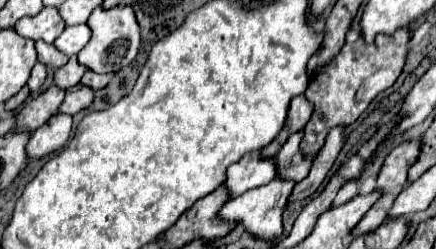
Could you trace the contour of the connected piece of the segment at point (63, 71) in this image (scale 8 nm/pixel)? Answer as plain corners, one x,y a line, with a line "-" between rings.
70,57
64,67
56,69
56,73
54,73
54,83
56,83
58,87
62,87
62,89
70,89
70,87
74,87
76,83
80,83
84,71
86,71
86,69
76,63
76,57

